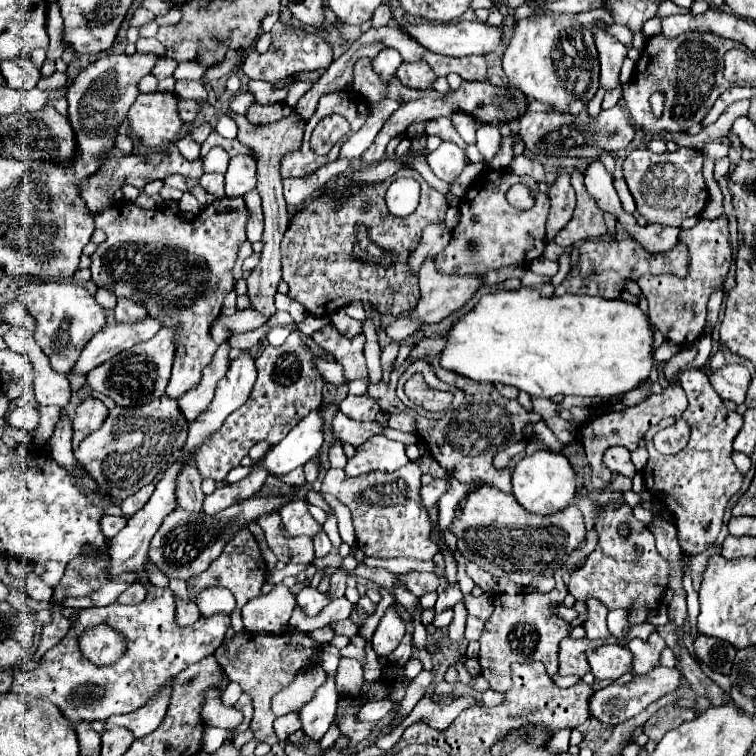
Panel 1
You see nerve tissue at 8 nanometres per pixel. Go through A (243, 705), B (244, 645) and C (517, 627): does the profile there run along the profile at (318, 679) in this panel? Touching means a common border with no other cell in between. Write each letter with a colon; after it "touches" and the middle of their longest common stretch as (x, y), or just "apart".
A: apart
B: touches (284, 688)
C: apart

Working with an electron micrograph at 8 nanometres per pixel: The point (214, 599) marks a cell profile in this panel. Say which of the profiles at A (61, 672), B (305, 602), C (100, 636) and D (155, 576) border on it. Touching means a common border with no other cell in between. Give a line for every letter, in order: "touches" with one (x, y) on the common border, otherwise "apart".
A: touches (215, 613)
B: apart
C: apart
D: apart

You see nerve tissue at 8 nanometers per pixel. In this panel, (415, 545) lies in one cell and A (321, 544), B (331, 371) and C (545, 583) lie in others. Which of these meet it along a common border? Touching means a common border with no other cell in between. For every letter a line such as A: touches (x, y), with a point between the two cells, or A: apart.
A: apart
B: apart
C: apart

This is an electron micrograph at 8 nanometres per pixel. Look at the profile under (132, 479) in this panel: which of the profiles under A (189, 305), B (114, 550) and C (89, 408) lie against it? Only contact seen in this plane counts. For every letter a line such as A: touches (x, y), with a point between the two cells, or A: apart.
A: touches (170, 397)
B: touches (172, 464)
C: touches (100, 425)

